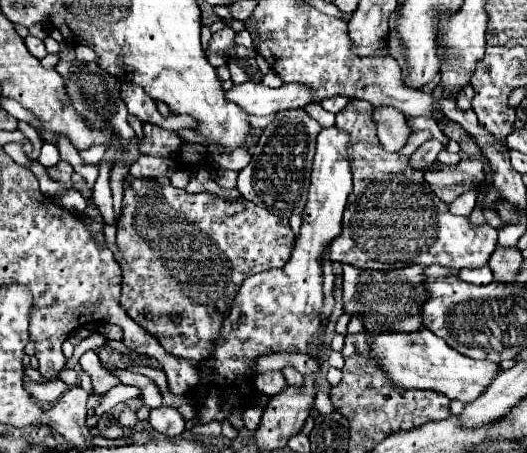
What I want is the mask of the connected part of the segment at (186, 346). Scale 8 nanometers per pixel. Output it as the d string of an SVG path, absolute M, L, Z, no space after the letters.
M127 175L125 177L125 195L123 195L123 213L117 221L117 245L123 253L123 263L121 263L121 269L123 269L123 291L121 291L123 309L139 325L143 325L143 321L145 321L149 325L149 331L153 333L153 337L159 341L159 345L167 353L171 353L175 357L181 357L181 359L189 359L189 361L203 361L203 359L211 357L211 353L215 351L217 333L221 333L221 329L223 329L223 321L225 321L227 313L231 311L231 303L233 303L241 283L257 271L285 267L285 263L289 261L291 251L293 251L293 241L295 241L295 235L291 231L289 219L277 217L277 215L269 213L267 209L263 209L263 207L259 207L259 205L255 205L255 203L251 203L243 197L223 199L223 197L217 197L217 195L205 193L205 191L191 195L185 189L177 189L173 185L161 185L155 179L137 179L133 175Z

